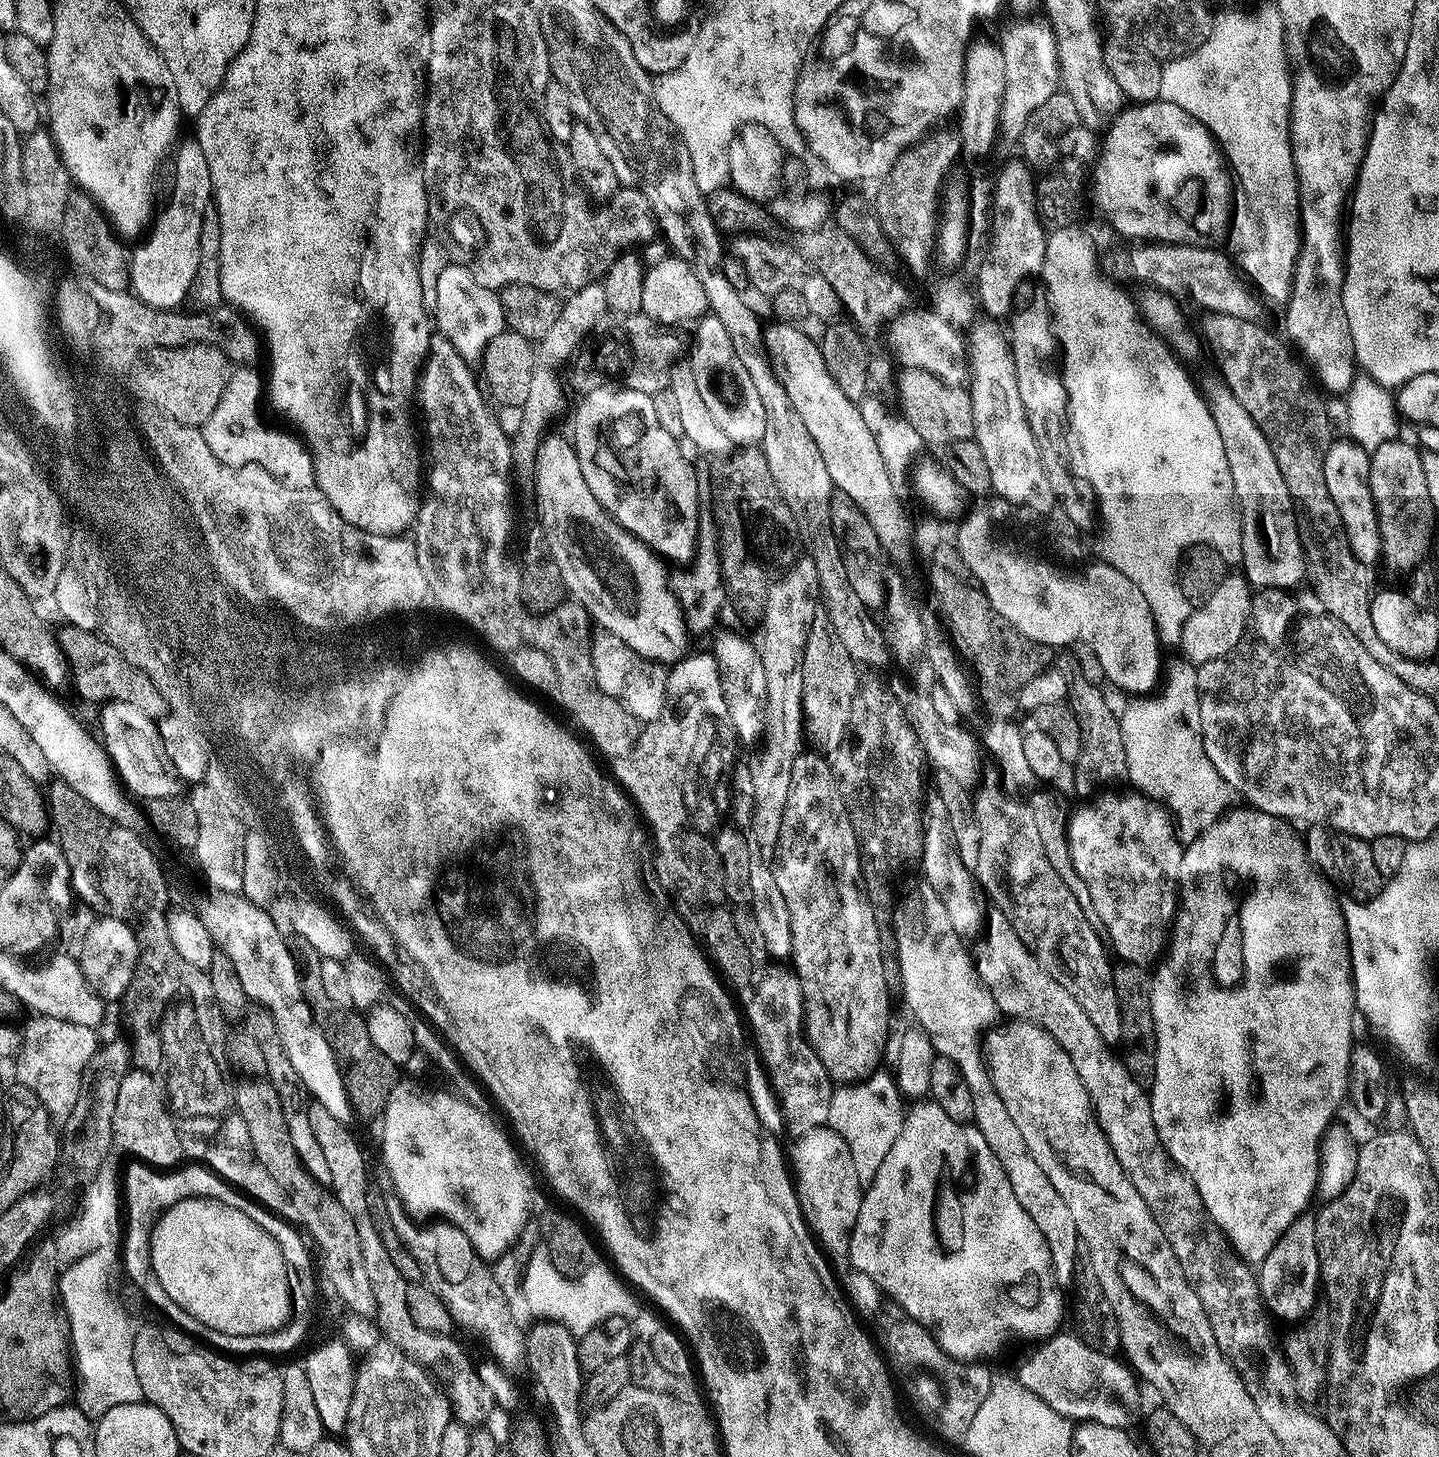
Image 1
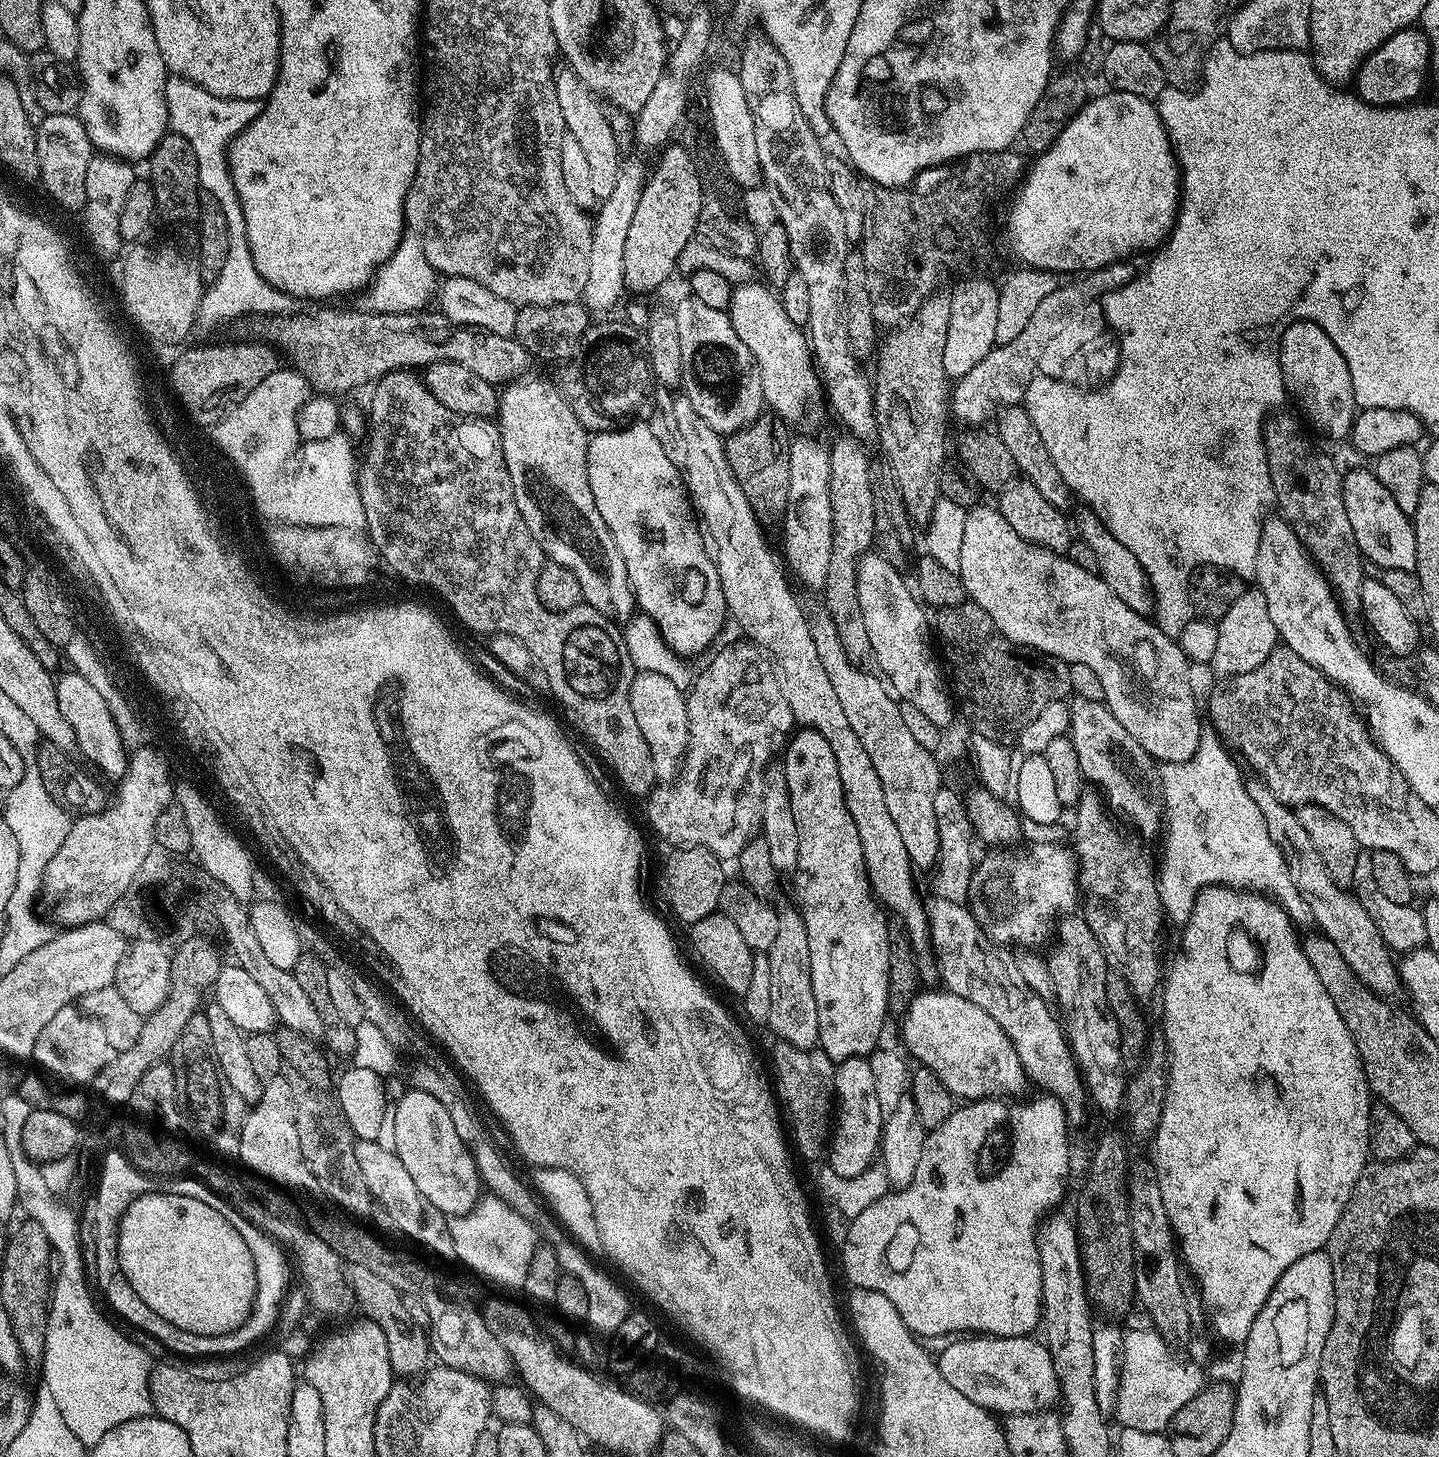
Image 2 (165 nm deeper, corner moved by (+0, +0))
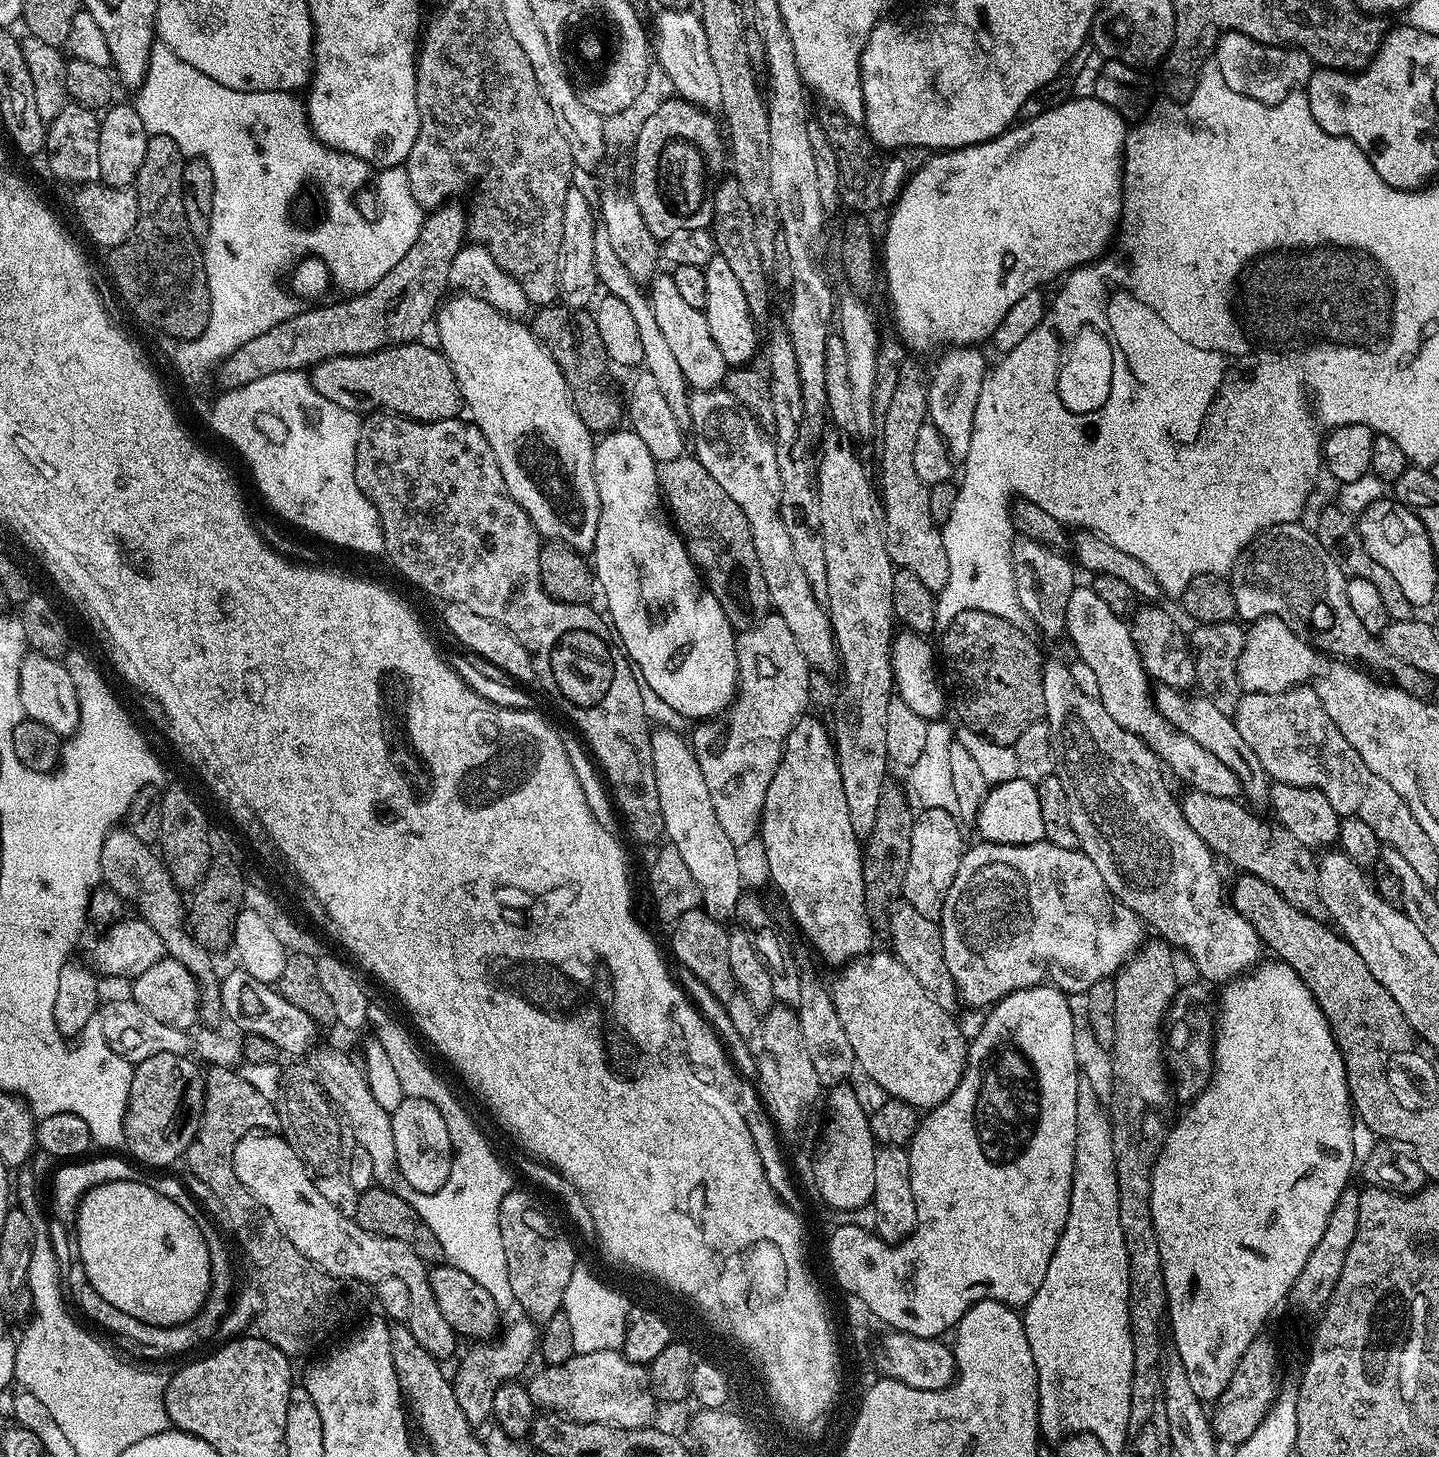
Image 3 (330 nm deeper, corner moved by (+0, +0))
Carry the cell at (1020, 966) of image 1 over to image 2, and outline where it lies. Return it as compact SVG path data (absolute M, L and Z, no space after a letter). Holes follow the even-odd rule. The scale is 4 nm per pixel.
M939 898L933 901L927 905L930 948L947 991L974 1002L974 1006L982 1006L982 1010L986 1010L986 1014L990 1014L990 1018L994 1018L1014 1042L1027 1079L1041 1084L1044 1087L1041 1089L1055 1096L1073 1125L1082 1123L1084 1098L1086 1102L1084 1078L1057 1013L1050 1004L1048 1009L1047 1002L1028 985L1023 970L1008 953L1011 951L989 943L971 907Z

